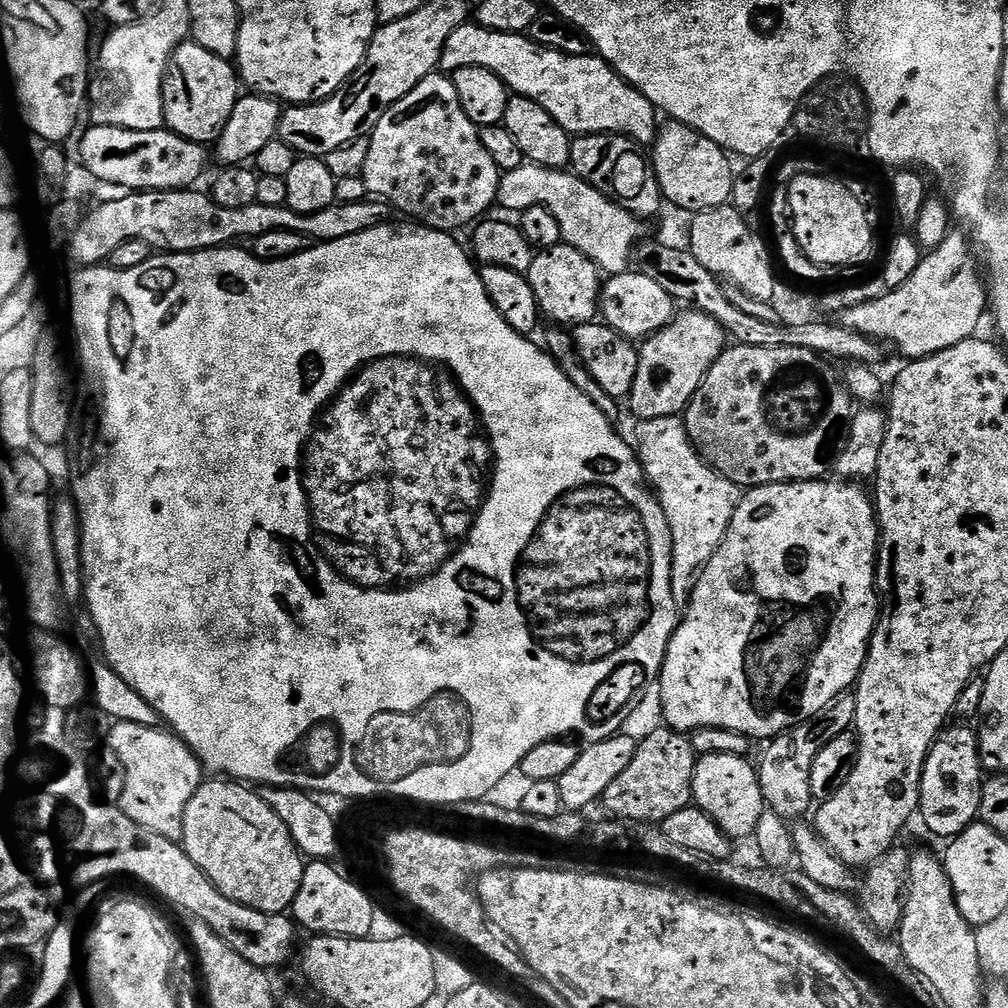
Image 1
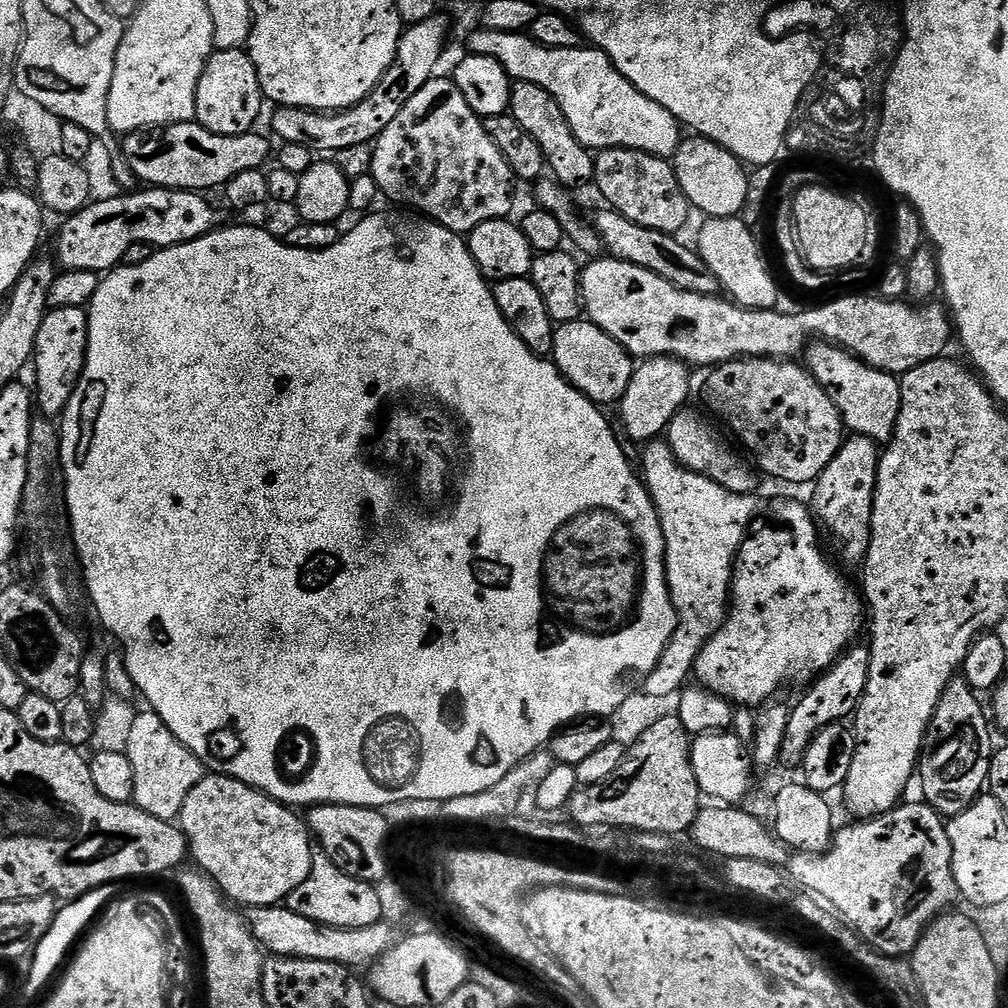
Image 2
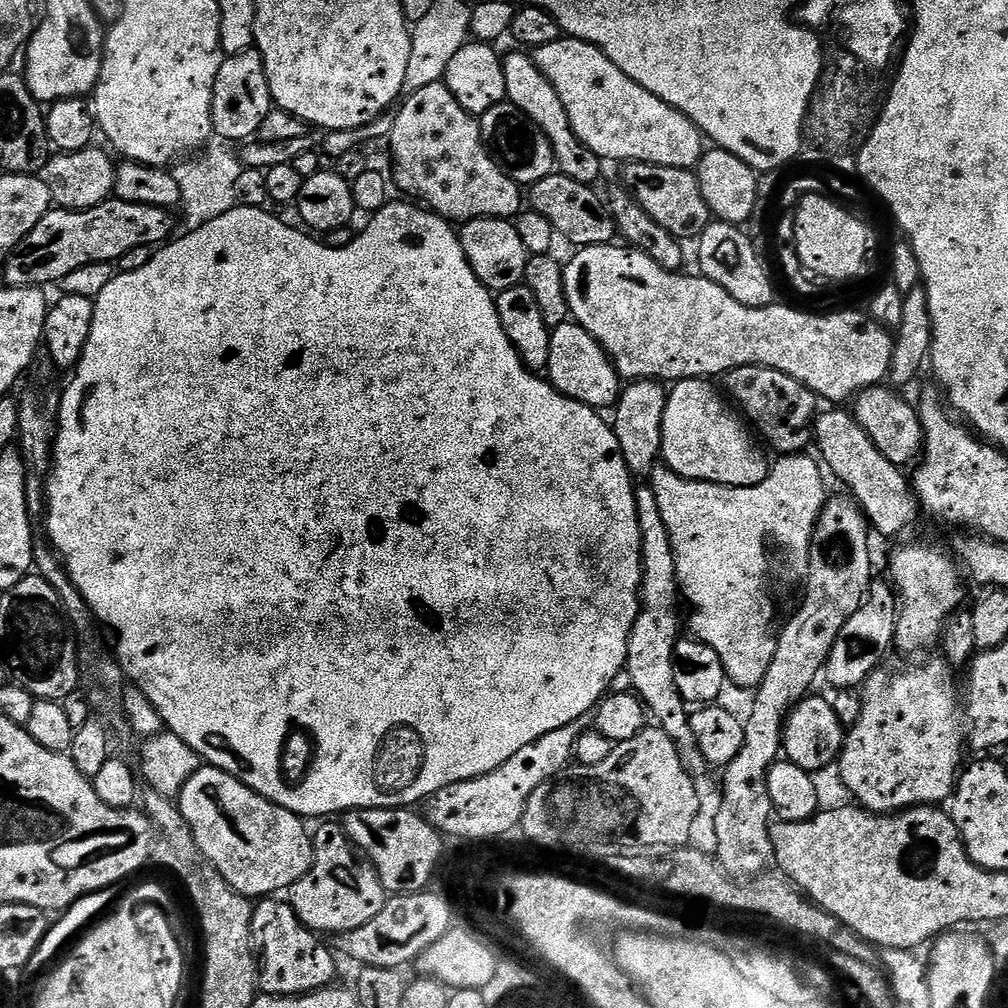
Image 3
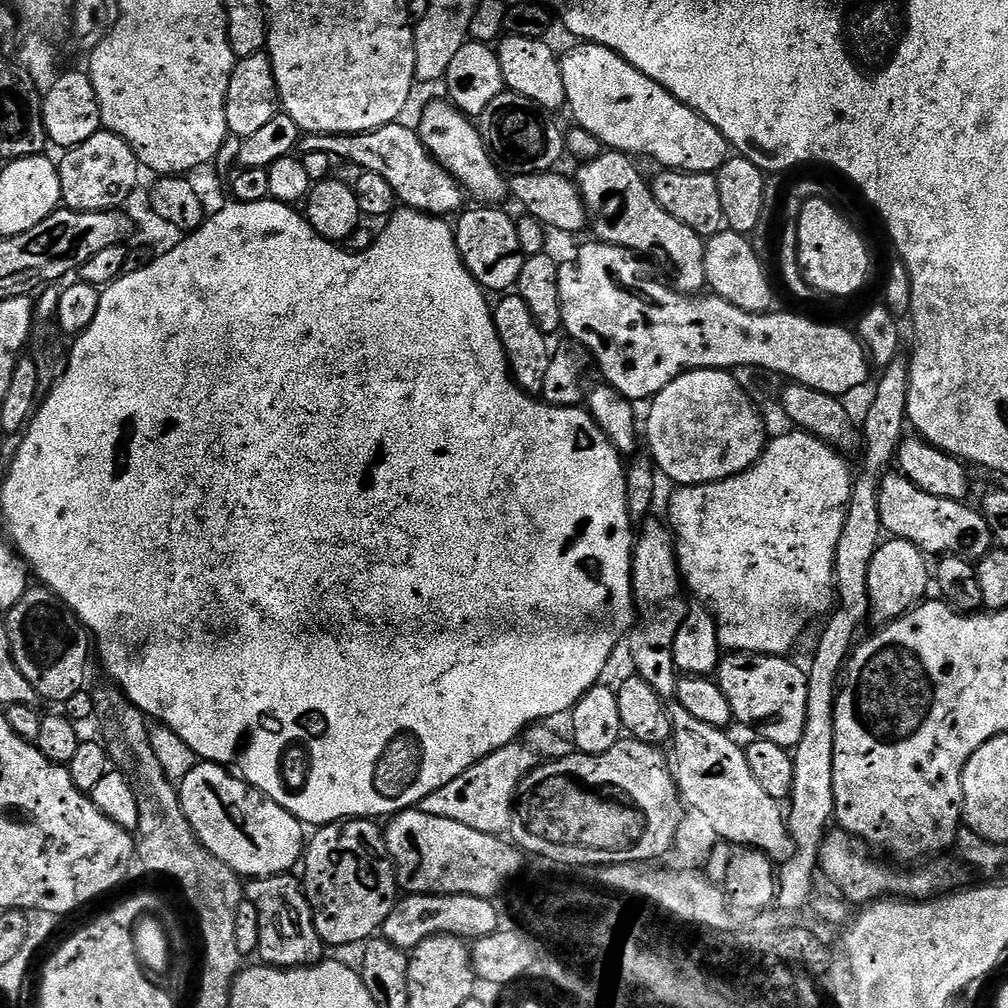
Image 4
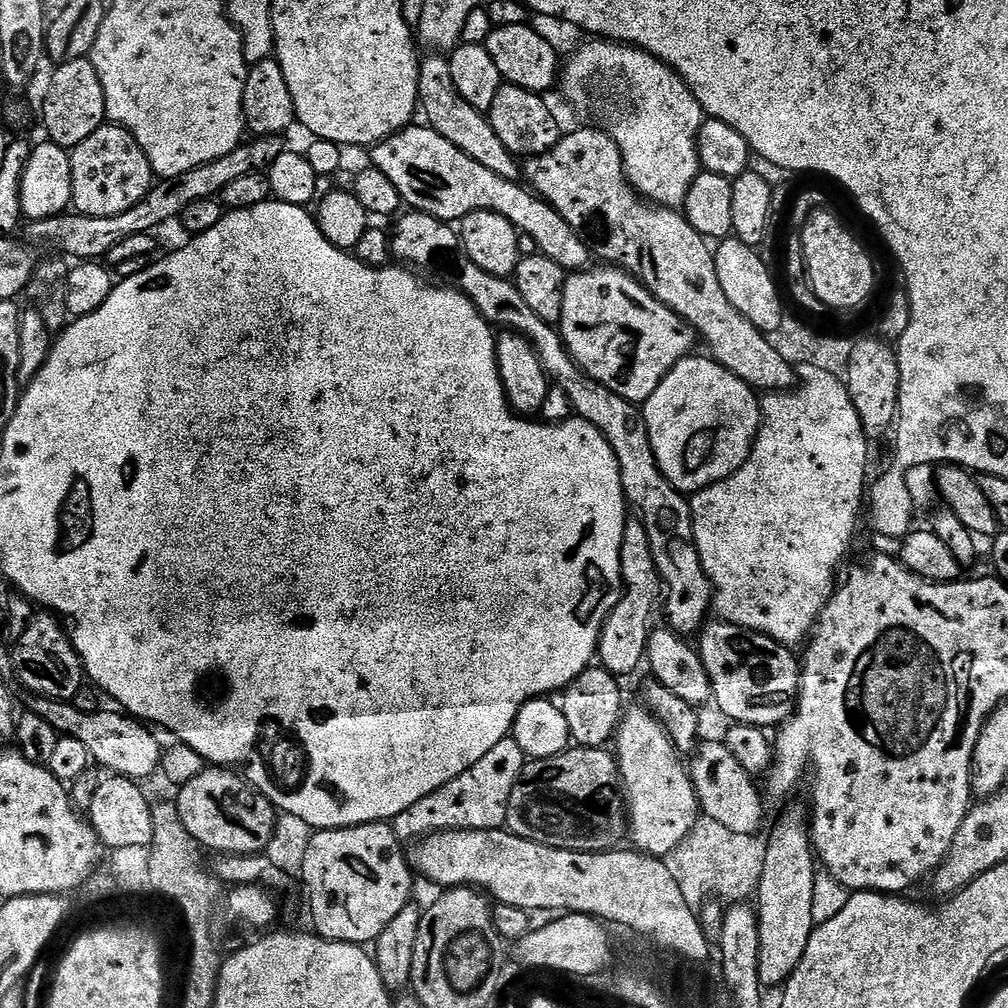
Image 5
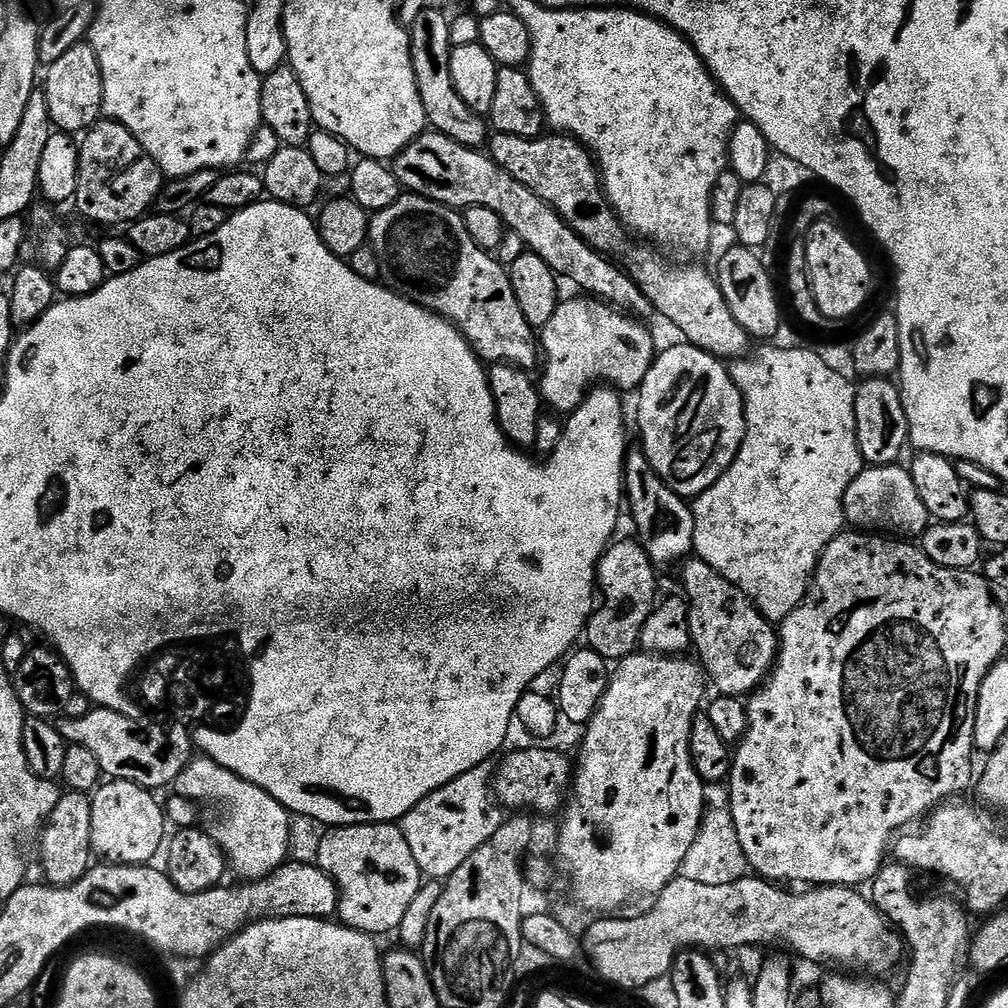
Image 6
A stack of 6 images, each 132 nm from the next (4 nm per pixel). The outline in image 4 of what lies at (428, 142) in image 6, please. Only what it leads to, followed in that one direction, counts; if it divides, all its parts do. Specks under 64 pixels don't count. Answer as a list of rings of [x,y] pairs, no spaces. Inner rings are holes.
[[[404,122],[387,124],[372,132],[355,132],[345,136],[304,134],[301,135],[298,148],[301,153],[321,152],[340,162],[354,162],[354,166],[362,166],[364,172],[373,172],[386,178],[386,182],[394,186],[397,201],[405,208],[448,218],[451,212],[459,213],[465,207],[466,193],[460,183],[428,153],[417,129],[407,128]]]

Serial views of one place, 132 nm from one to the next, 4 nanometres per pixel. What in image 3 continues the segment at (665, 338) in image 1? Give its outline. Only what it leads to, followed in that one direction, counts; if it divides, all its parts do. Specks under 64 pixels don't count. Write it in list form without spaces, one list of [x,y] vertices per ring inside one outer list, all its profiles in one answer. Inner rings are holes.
[[[637,380],[629,383],[621,391],[614,409],[614,431],[618,438],[618,446],[622,450],[622,458],[629,472],[636,478],[648,478],[661,459],[662,418],[666,414],[668,392],[663,383],[654,380]]]

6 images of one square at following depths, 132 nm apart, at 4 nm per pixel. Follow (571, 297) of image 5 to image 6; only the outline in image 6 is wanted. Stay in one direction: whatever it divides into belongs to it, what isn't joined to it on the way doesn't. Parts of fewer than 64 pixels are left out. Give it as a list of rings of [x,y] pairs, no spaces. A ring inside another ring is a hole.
[[[584,294],[577,297],[577,300],[561,299],[554,318],[546,322],[538,336],[542,368],[544,364],[538,387],[543,403],[547,407],[549,404],[556,414],[575,412],[584,403],[589,389],[601,382],[611,381],[620,390],[639,389],[658,355],[658,347],[639,319],[616,311],[602,300]]]

